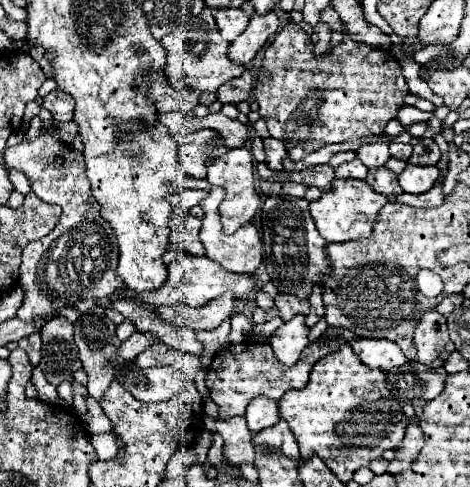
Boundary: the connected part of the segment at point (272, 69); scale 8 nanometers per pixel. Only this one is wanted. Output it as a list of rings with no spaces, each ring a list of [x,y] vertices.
[[[289,22],[265,50],[253,94],[269,134],[285,142],[293,162],[327,144],[381,134],[387,122],[397,118],[409,94],[403,68],[389,50],[355,42],[345,24],[341,24],[341,34],[341,44],[317,56],[315,42],[295,22]]]

